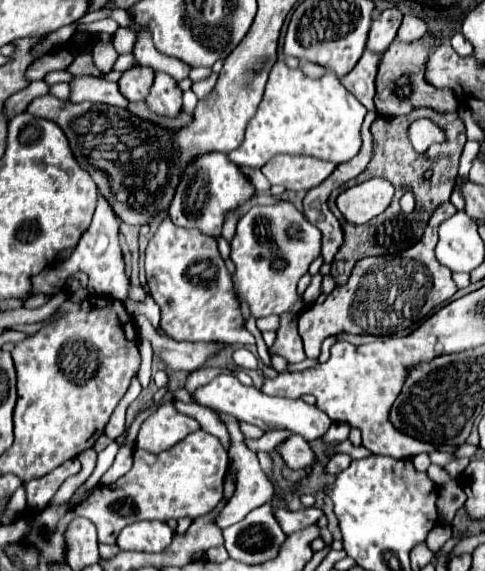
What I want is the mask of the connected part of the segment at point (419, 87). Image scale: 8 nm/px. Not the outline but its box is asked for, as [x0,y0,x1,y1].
[374,37,458,117]

